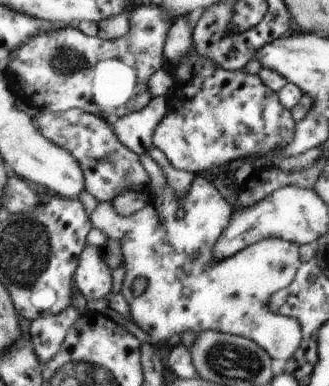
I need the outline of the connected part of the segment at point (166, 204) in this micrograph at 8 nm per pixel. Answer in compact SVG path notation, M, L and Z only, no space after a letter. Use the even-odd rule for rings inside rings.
M194 174L190 185L181 195L177 195L166 183L158 194L150 192L143 206L129 216L116 214L111 202L103 201L98 204L90 218L93 227L106 233L108 239L120 243L122 263L126 272L119 294L128 304L130 320L152 340L165 342L183 332L193 332L194 335L205 331L227 333L256 344L277 365L281 361L289 360L298 348L301 339L300 328L294 318L268 311L267 301L278 290L290 286L295 279L296 268L301 266L298 260L299 249L291 241L269 237L229 258L214 260L215 244L228 225L231 211L231 204L220 196L216 188L202 175ZM176 210L183 210L184 216L175 218ZM139 278L146 282L144 292L132 294L132 282Z

